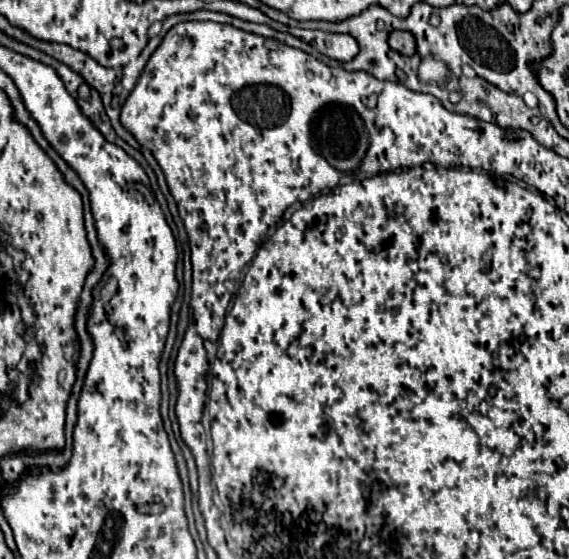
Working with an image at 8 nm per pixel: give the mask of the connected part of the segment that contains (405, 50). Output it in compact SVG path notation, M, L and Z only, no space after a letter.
M396 30L390 34L390 48L404 54L404 56L412 56L416 52L416 38L410 32L402 32Z

